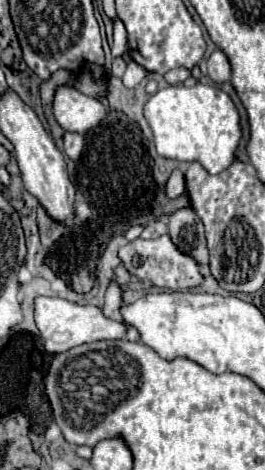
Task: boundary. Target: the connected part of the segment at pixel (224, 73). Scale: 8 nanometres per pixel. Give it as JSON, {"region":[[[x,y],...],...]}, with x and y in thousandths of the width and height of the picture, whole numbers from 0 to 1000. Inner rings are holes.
{"region":[[[823,102],[785,123],[785,162],[815,179],[838,179],[838,174],[868,170],[868,132],[860,132],[853,115],[838,106],[823,106]]]}

